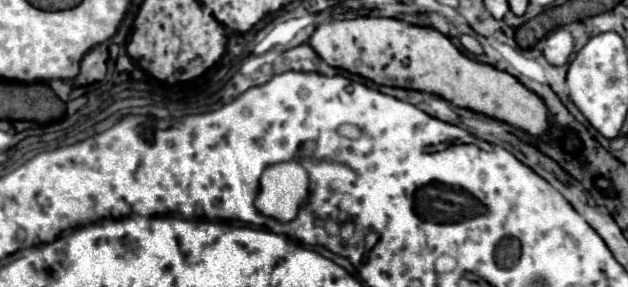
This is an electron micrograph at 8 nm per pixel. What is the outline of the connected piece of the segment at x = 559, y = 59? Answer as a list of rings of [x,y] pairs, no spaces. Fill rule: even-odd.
[[[557,28],[551,34],[547,34],[543,44],[543,54],[549,64],[553,66],[567,64],[571,52],[573,52],[573,36],[567,30]]]

